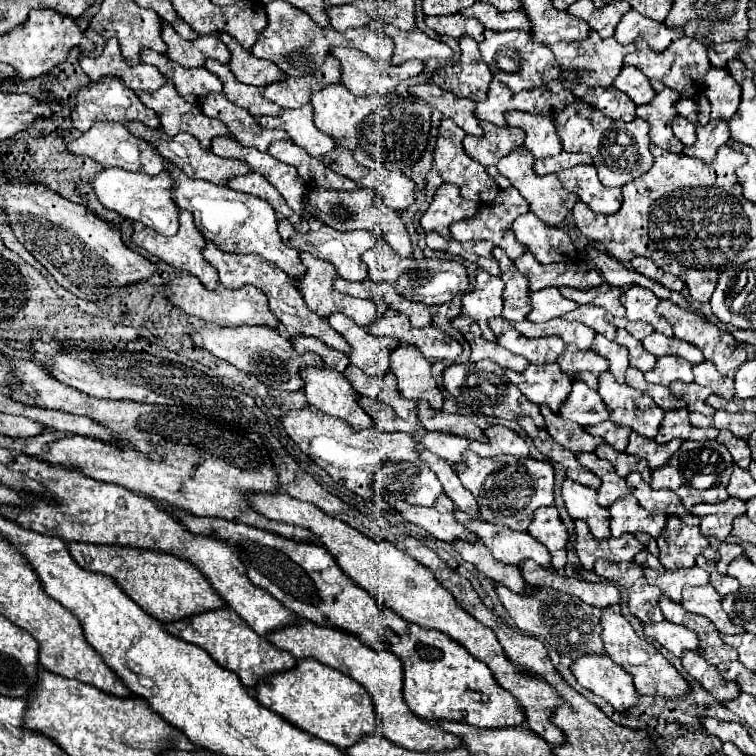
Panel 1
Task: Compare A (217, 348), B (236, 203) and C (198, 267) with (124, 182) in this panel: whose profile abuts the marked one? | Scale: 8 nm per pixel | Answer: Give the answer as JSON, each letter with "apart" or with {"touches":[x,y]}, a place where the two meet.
{"A":"apart","B":{"touches":[172,188]},"C":{"touches":[166,235]}}

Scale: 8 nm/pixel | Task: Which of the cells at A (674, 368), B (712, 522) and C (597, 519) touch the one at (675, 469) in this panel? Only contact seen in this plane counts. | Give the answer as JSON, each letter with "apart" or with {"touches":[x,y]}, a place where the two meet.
{"A":"apart","B":{"touches":[710,503]},"C":"apart"}

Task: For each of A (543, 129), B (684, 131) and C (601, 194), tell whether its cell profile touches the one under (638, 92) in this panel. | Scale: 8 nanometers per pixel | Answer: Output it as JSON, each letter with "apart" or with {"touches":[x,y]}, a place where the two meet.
{"A":"apart","B":"apart","C":"apart"}

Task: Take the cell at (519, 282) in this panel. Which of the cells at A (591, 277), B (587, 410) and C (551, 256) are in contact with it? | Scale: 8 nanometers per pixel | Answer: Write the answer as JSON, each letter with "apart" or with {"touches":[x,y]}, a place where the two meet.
{"A":{"touches":[523,275]},"B":"apart","C":"apart"}

